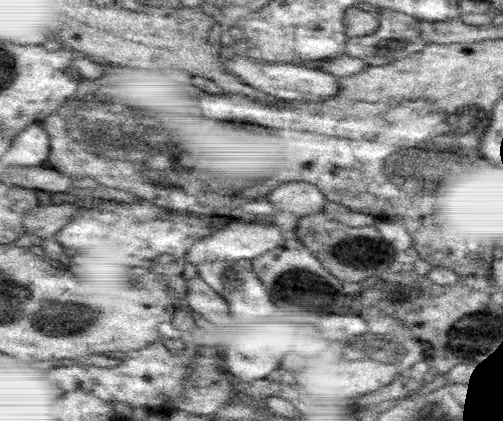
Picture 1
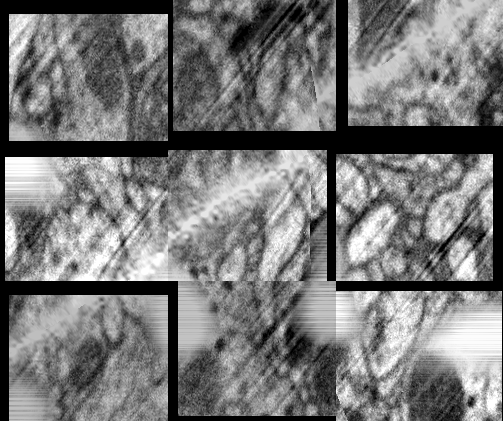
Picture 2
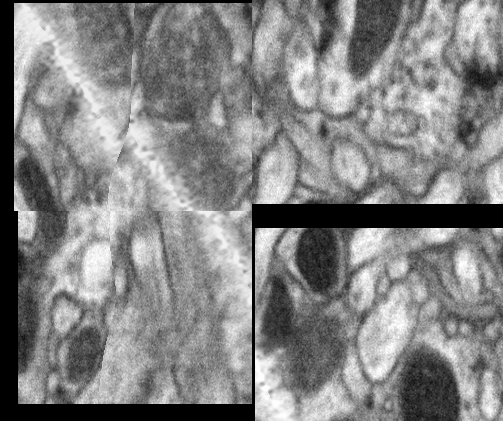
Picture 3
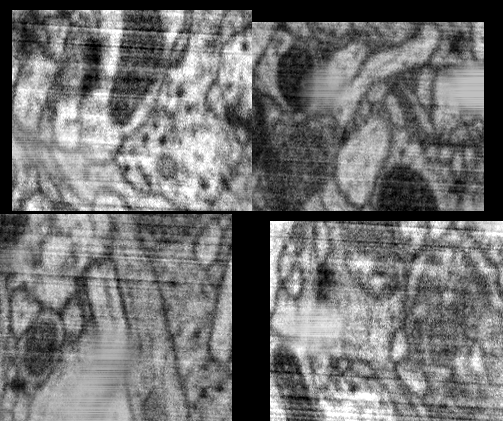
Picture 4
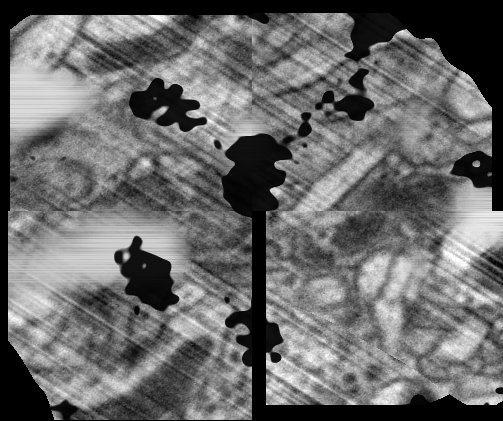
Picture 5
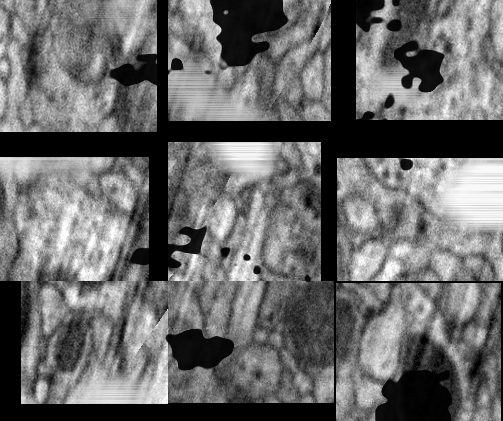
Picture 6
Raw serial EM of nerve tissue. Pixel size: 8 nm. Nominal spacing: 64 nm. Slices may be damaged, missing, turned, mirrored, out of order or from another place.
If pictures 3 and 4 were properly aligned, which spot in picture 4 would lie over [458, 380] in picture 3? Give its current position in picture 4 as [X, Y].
[439, 202]

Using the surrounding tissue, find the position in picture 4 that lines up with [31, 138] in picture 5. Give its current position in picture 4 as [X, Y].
[320, 263]

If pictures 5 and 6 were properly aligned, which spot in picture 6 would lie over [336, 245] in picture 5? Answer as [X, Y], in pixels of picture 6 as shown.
[310, 226]

